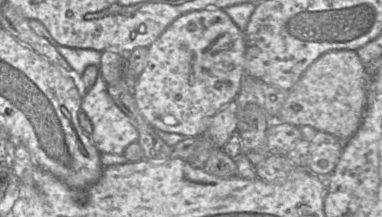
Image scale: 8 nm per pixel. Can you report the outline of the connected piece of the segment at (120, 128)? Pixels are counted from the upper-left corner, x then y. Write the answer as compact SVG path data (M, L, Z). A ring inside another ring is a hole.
M99 75L95 84L84 92L81 109L93 125L91 140L98 151L100 153L121 155L129 144L138 142L139 134L130 118L123 113L108 94L107 87L108 84Z

